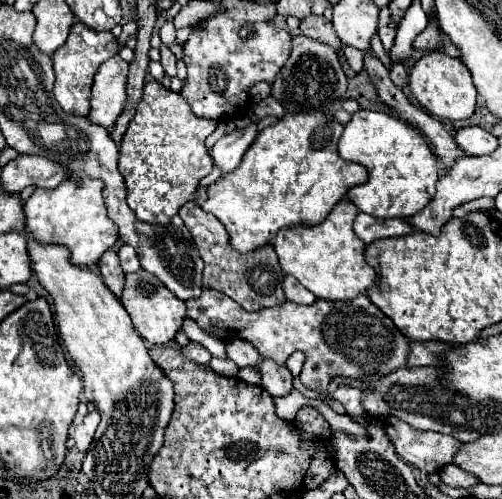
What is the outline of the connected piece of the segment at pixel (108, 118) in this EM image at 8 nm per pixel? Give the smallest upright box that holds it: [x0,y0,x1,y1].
[88,54,128,128]

